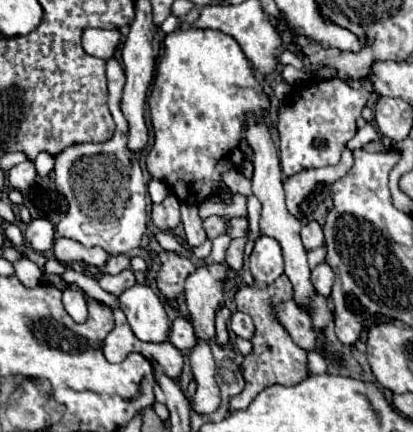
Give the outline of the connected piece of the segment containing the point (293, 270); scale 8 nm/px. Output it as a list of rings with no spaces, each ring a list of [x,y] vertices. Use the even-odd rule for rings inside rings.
[[[247,115],[247,141],[249,145],[253,147],[253,167],[255,167],[255,173],[253,173],[253,195],[261,201],[263,205],[263,211],[261,211],[261,233],[263,235],[269,235],[273,239],[279,241],[281,249],[283,249],[283,257],[285,257],[285,275],[289,277],[289,281],[293,283],[293,289],[295,289],[295,303],[301,303],[301,305],[311,305],[315,309],[315,313],[311,315],[315,327],[319,329],[325,329],[325,325],[329,323],[331,319],[331,313],[329,313],[329,307],[327,307],[327,299],[325,297],[319,297],[311,285],[311,271],[309,271],[309,265],[307,265],[307,251],[301,243],[301,237],[299,237],[299,229],[301,229],[301,223],[287,211],[285,207],[285,191],[283,191],[283,173],[281,173],[281,165],[279,165],[279,155],[277,155],[277,147],[271,139],[271,131],[265,127],[265,125],[259,125],[257,117],[253,115]]]

